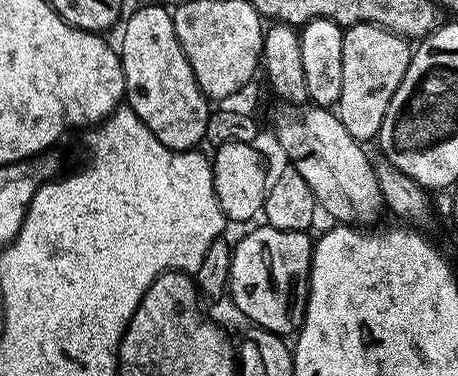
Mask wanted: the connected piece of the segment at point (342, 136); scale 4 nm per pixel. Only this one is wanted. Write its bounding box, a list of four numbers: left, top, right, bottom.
[273,104,383,227]

